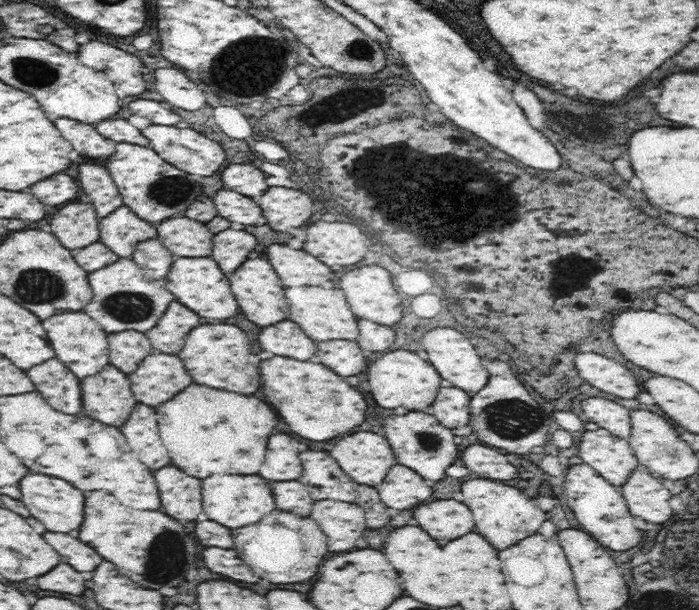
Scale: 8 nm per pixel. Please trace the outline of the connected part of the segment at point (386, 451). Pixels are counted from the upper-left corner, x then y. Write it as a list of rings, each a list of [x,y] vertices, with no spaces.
[[[372,432],[344,436],[330,448],[330,456],[358,484],[378,488],[398,464],[388,440]]]

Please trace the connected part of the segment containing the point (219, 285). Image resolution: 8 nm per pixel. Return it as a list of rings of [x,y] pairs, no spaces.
[[[176,258],[170,274],[164,280],[164,288],[174,294],[174,300],[188,306],[204,320],[224,320],[240,314],[240,304],[232,296],[226,274],[222,274],[222,270],[216,266],[216,260],[212,258]]]

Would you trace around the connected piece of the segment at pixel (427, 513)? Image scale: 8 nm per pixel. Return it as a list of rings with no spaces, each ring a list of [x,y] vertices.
[[[436,500],[430,504],[420,504],[412,512],[414,520],[432,538],[454,540],[474,530],[474,520],[470,510],[456,500]]]

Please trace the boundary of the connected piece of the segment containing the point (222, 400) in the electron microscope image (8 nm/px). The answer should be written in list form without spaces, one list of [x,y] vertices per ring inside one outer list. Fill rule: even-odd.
[[[190,384],[172,400],[156,408],[160,436],[170,452],[172,464],[194,478],[212,474],[258,474],[270,434],[278,426],[278,416],[268,404],[254,396],[214,390]]]

